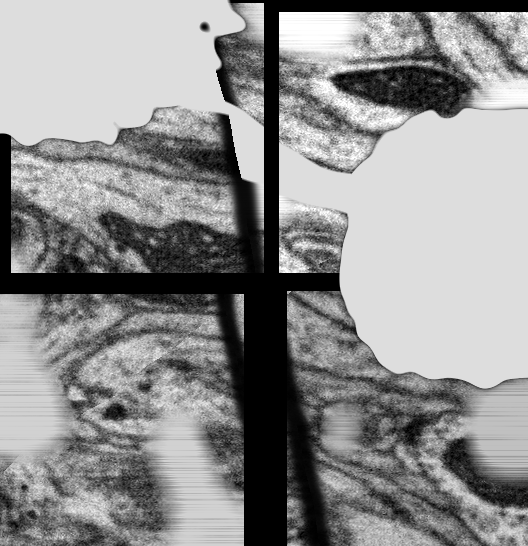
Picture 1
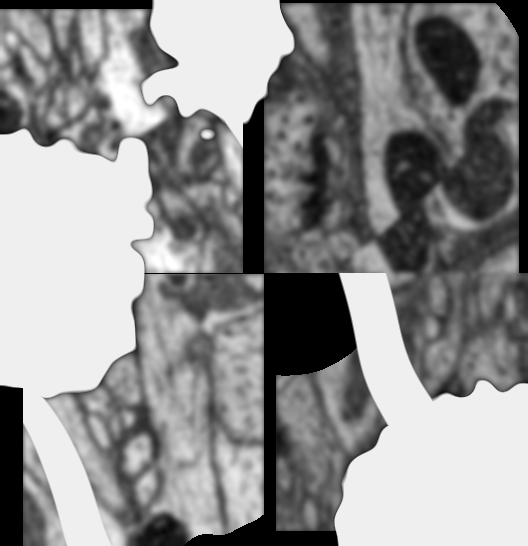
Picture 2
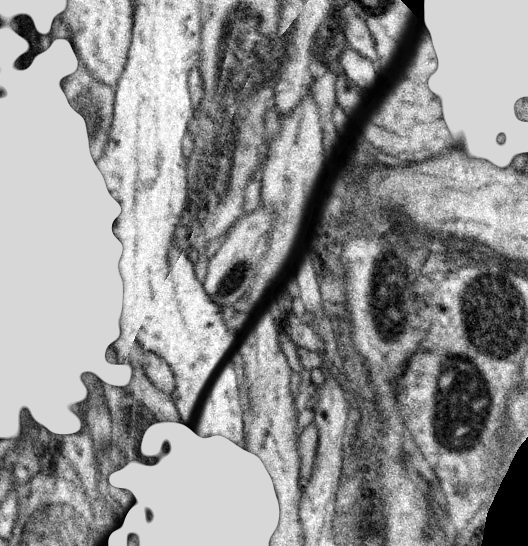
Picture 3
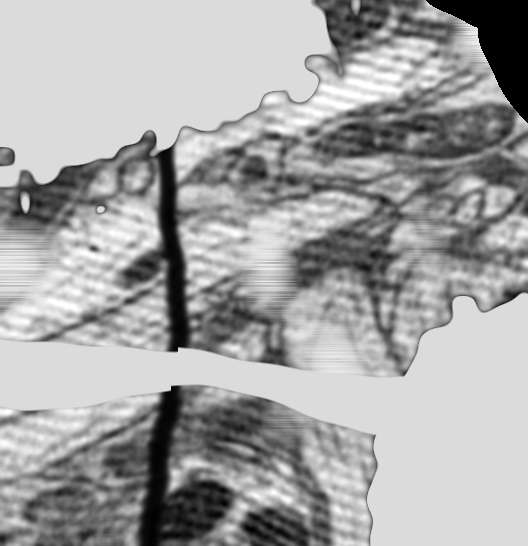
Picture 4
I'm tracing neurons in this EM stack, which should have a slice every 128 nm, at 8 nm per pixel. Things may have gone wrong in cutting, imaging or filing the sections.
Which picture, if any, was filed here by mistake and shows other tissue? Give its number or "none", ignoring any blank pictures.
none

